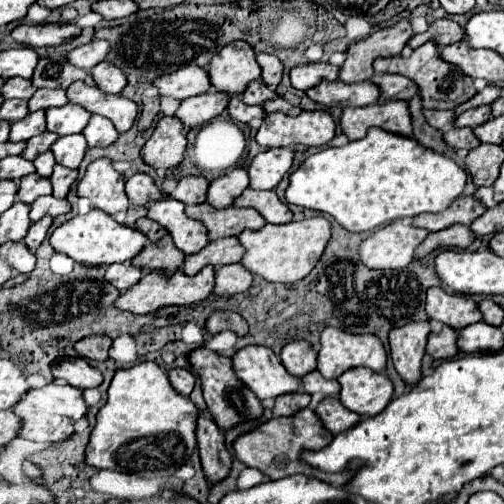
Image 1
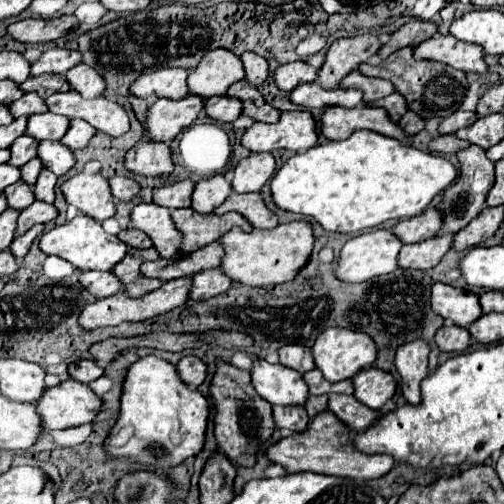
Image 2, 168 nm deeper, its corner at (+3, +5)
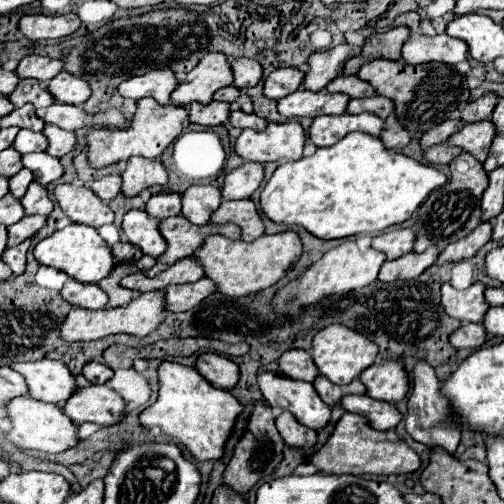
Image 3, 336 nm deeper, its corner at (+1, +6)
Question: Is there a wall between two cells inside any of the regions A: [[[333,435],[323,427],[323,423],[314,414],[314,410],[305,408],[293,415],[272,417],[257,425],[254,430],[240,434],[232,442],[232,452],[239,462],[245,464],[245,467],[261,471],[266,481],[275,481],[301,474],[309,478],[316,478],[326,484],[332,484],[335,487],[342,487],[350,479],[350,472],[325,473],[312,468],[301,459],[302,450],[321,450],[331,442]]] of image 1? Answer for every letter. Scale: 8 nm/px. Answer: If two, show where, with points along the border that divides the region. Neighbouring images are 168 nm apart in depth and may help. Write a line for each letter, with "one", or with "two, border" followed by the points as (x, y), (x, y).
A: one

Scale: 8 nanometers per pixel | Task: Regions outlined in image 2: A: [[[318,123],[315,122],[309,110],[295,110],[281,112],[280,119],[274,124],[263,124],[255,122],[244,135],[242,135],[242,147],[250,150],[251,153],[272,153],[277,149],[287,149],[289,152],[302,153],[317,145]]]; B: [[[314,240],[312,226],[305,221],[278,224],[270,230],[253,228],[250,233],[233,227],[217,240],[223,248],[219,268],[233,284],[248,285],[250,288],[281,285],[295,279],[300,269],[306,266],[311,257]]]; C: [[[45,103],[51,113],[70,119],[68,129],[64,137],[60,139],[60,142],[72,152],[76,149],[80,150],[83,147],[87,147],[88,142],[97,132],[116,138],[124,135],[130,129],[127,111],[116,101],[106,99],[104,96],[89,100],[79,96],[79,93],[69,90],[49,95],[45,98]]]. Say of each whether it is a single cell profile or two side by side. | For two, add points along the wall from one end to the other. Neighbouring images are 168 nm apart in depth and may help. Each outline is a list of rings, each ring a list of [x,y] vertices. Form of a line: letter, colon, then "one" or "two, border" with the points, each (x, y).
A: one
B: one
C: two, border (70, 120), (74, 118), (82, 119), (96, 132)

